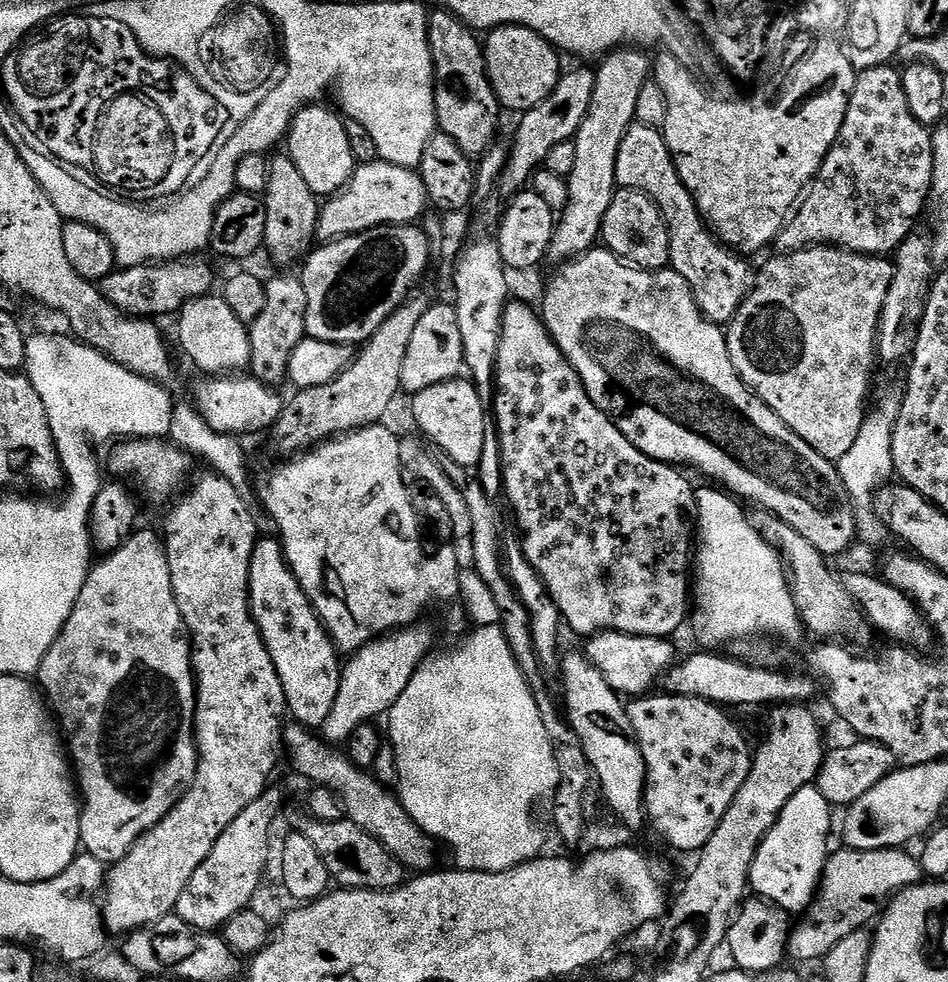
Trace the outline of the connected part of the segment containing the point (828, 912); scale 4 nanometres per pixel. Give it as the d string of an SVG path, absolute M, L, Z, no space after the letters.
M844 846L841 849L841 852L833 851L829 855L824 878L812 903L799 917L800 925L791 929L788 938L791 959L823 961L842 938L867 929L896 893L921 883L919 859L904 848L854 850Z

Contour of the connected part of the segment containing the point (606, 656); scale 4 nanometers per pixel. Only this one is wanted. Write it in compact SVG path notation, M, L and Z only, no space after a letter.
M597 632L587 641L588 661L610 682L614 691L628 698L640 698L657 687L664 673L677 663L676 648L673 641L659 636L631 636L625 632Z

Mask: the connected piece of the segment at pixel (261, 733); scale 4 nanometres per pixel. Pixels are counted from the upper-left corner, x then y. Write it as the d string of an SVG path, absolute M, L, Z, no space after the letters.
M197 475L179 497L180 504L173 503L167 509L169 512L164 520L163 532L174 598L178 602L178 610L182 610L188 638L192 641L199 763L192 783L172 813L137 838L136 845L129 850L126 858L107 869L102 915L109 933L127 934L175 913L178 898L182 890L186 890L186 882L190 882L194 870L206 862L206 854L210 854L214 842L226 830L226 826L230 826L230 822L234 822L234 818L238 818L238 814L242 814L242 810L246 810L246 806L250 806L250 802L257 800L269 787L268 775L276 764L276 751L282 748L280 719L286 716L288 703L282 690L282 678L278 678L278 670L274 670L274 658L270 658L270 650L252 617L252 601L248 595L250 566L258 537L253 519L249 517L238 491L226 478L209 475Z

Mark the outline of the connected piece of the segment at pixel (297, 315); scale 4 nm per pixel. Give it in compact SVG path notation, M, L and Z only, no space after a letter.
M296 276L267 277L264 285L266 304L262 306L262 314L254 318L248 330L250 338L250 375L269 386L283 385L288 379L290 370L290 354L308 336L306 330L306 290L303 279Z

